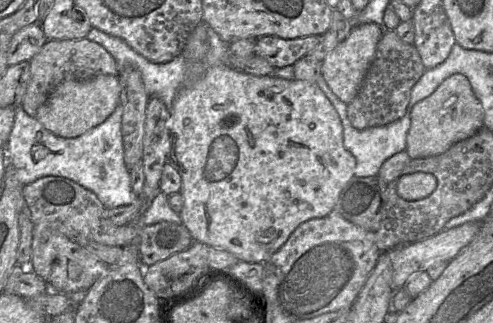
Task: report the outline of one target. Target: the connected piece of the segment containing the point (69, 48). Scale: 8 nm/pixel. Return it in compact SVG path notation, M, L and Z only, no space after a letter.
M87 39L47 40L40 51L31 59L30 81L21 107L31 117L36 117L39 107L64 81L89 80L98 75L118 75L116 61L100 44Z

